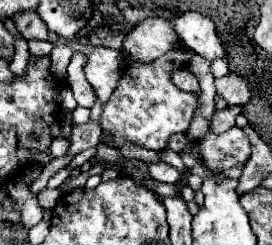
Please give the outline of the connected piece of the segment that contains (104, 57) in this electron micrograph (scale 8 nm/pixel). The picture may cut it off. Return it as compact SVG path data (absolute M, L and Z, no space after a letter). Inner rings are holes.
M98 46L88 56L84 66L86 80L92 84L96 96L100 98L102 106L108 102L112 92L116 90L118 80L124 74L124 56L120 50L112 50L106 46Z

